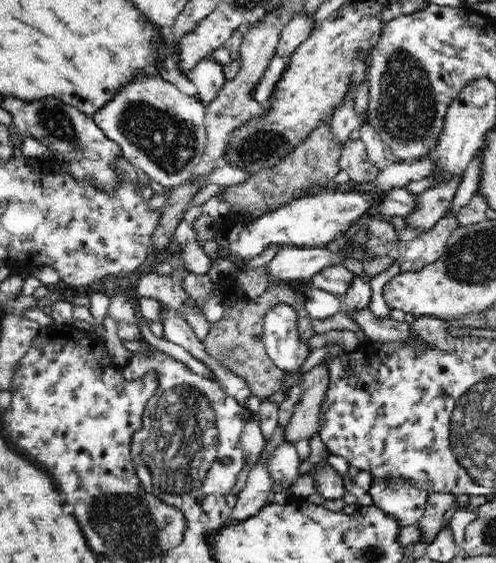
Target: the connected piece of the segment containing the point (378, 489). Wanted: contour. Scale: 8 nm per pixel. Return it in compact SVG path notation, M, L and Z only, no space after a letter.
M400 478L372 480L368 489L373 504L386 514L398 516L402 526L414 525L422 519L429 492L418 489L412 481Z

